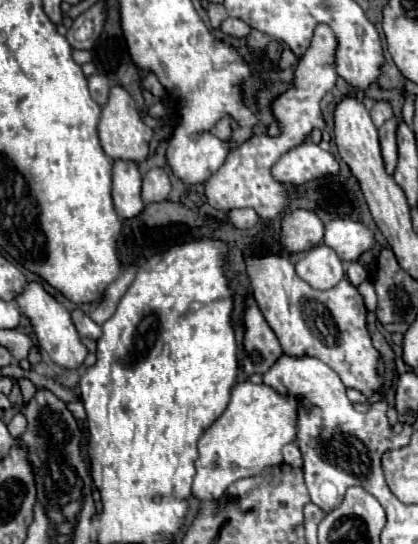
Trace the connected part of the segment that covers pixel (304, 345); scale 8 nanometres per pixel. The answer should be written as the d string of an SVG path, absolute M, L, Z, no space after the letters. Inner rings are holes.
M270 254L264 258L250 256L248 274L256 304L288 356L314 356L330 364L346 388L354 388L368 398L384 386L386 378L378 372L382 356L372 346L366 328L364 300L346 278L330 290L314 290L296 274L294 260L288 254Z

